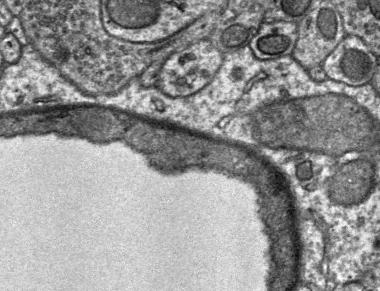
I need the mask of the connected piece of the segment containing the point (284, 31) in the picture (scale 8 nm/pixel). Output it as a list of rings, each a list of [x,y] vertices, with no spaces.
[[[264,21],[249,42],[253,54],[260,60],[291,55],[298,39],[298,23],[292,21]]]

